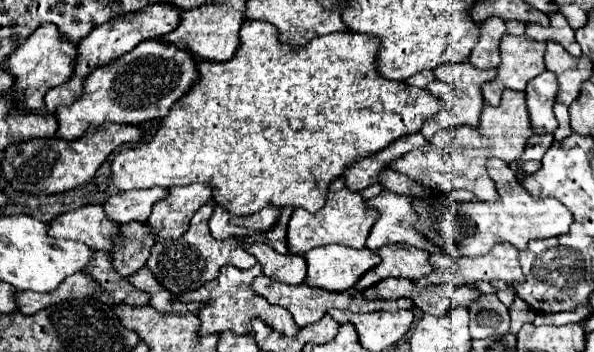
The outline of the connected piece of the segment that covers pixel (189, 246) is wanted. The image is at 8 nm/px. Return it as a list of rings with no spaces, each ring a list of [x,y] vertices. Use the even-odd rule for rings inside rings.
[[[204,205],[194,215],[188,231],[180,239],[176,239],[176,241],[174,239],[156,239],[156,243],[150,251],[150,257],[148,257],[148,263],[146,263],[148,269],[158,279],[158,283],[162,283],[162,287],[172,291],[174,295],[180,295],[180,293],[186,293],[186,291],[196,291],[204,283],[212,281],[218,275],[222,265],[236,265],[238,269],[250,269],[250,267],[256,265],[256,257],[246,253],[238,239],[216,241],[210,235],[208,219],[210,219],[212,211],[214,211],[212,205]]]

